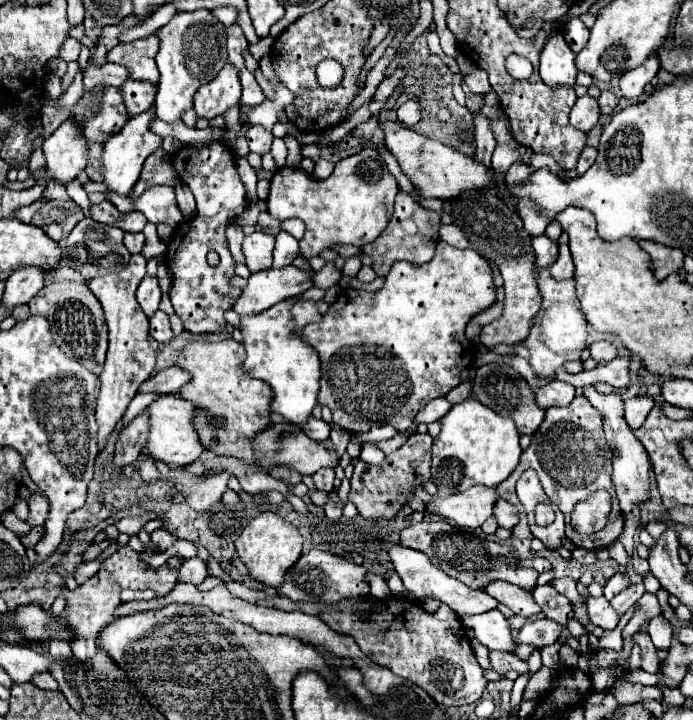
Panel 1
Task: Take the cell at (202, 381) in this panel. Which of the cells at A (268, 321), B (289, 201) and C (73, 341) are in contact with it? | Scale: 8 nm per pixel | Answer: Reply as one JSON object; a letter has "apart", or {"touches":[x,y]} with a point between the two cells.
{"A":{"touches":[256,378]},"B":"apart","C":"apart"}

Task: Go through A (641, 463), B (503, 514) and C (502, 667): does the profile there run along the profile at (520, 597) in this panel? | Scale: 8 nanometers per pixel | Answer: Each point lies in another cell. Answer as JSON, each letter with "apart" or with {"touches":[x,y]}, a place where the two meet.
{"A":"apart","B":"apart","C":"apart"}

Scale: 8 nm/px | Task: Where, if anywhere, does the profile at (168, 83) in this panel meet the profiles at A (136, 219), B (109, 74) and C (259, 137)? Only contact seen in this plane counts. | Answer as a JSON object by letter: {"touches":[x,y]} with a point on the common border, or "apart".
{"A":"apart","B":"apart","C":"apart"}

